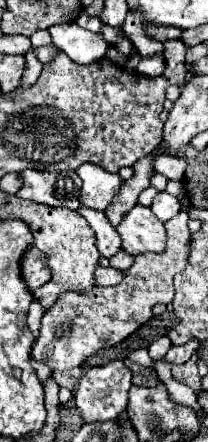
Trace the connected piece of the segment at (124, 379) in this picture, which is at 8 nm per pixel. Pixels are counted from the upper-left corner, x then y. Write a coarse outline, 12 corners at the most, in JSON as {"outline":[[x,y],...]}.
{"outline":[[116,359],[88,369],[74,391],[86,423],[126,409],[132,373]]}

